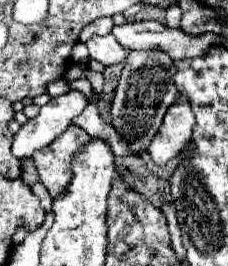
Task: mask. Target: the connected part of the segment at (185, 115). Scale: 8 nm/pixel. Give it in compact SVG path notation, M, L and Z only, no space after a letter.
M176 98L176 104L166 112L164 122L148 148L148 154L156 166L164 166L168 160L180 154L190 142L194 128L194 114L184 98Z

